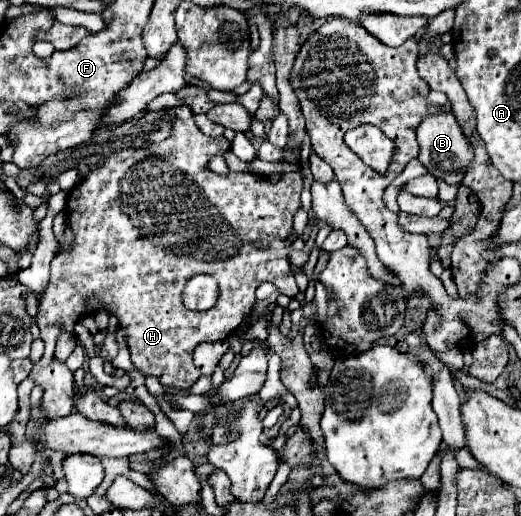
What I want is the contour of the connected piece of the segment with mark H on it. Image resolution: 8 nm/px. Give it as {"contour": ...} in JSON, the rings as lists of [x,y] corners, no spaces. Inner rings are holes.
{"contour":[[[189,106],[163,108],[163,112],[173,118],[171,136],[167,140],[113,154],[111,160],[89,172],[69,194],[67,216],[75,234],[75,244],[69,252],[55,256],[51,264],[51,282],[41,298],[37,314],[41,338],[45,340],[45,354],[35,364],[31,378],[45,390],[41,398],[45,420],[63,418],[63,414],[71,414],[73,410],[73,372],[53,358],[53,346],[59,338],[59,326],[73,332],[77,318],[89,310],[85,306],[87,298],[97,296],[113,314],[117,314],[121,326],[129,332],[131,362],[143,376],[155,376],[163,386],[189,388],[201,376],[193,364],[193,350],[201,342],[227,340],[251,316],[255,290],[261,282],[273,282],[291,298],[299,292],[287,260],[287,252],[291,248],[287,236],[293,228],[293,214],[301,208],[301,174],[287,172],[279,182],[271,182],[267,176],[259,180],[253,174],[243,172],[219,176],[211,172],[207,164],[213,156],[229,150],[229,140],[225,136],[205,136],[197,128]],[[199,272],[217,276],[221,288],[217,306],[207,312],[191,312],[181,302],[183,284]]]}

